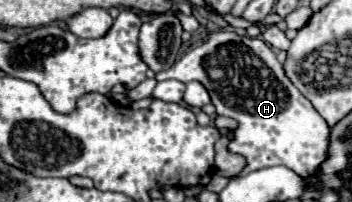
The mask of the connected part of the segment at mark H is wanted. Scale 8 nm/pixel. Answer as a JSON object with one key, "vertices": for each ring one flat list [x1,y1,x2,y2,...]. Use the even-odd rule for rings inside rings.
{"vertices":[[230,30,214,32,198,48,192,48,178,62,174,62,172,68,156,74,158,82,168,80,168,78,174,78,180,82,192,82,192,80,200,82,208,90,212,104,216,106,216,114,230,116,238,122,232,134,232,140,228,144,228,150,246,158,246,166,240,172,240,176,260,170,260,168,270,168,270,166,286,166,304,180,318,176,320,164,324,162,324,158,328,158,328,130,330,128,326,120,308,102,308,98,304,98,304,94,300,94,296,86,292,86,292,80,284,74,282,64,278,62,276,54,264,40,240,36]]}

